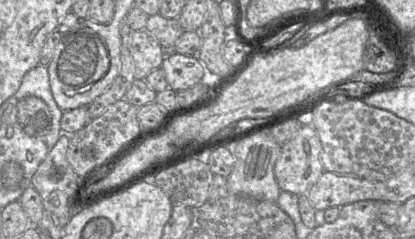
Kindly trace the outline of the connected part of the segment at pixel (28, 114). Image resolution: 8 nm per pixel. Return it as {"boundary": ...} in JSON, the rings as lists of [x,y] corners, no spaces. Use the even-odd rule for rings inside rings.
{"boundary":[[[25,96],[17,104],[17,120],[24,132],[35,138],[44,139],[51,128],[51,112],[39,97]]]}

